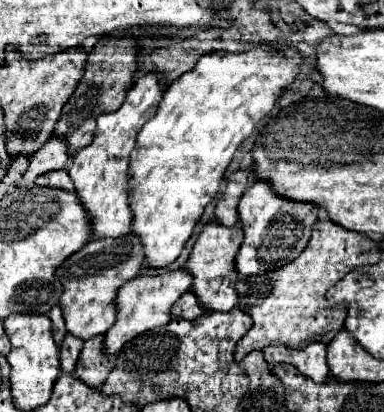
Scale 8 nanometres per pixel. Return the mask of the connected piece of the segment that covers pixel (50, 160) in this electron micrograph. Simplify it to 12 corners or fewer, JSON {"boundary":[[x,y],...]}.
{"boundary":[[51,139],[31,157],[23,181],[69,169],[71,157],[61,139]]}

